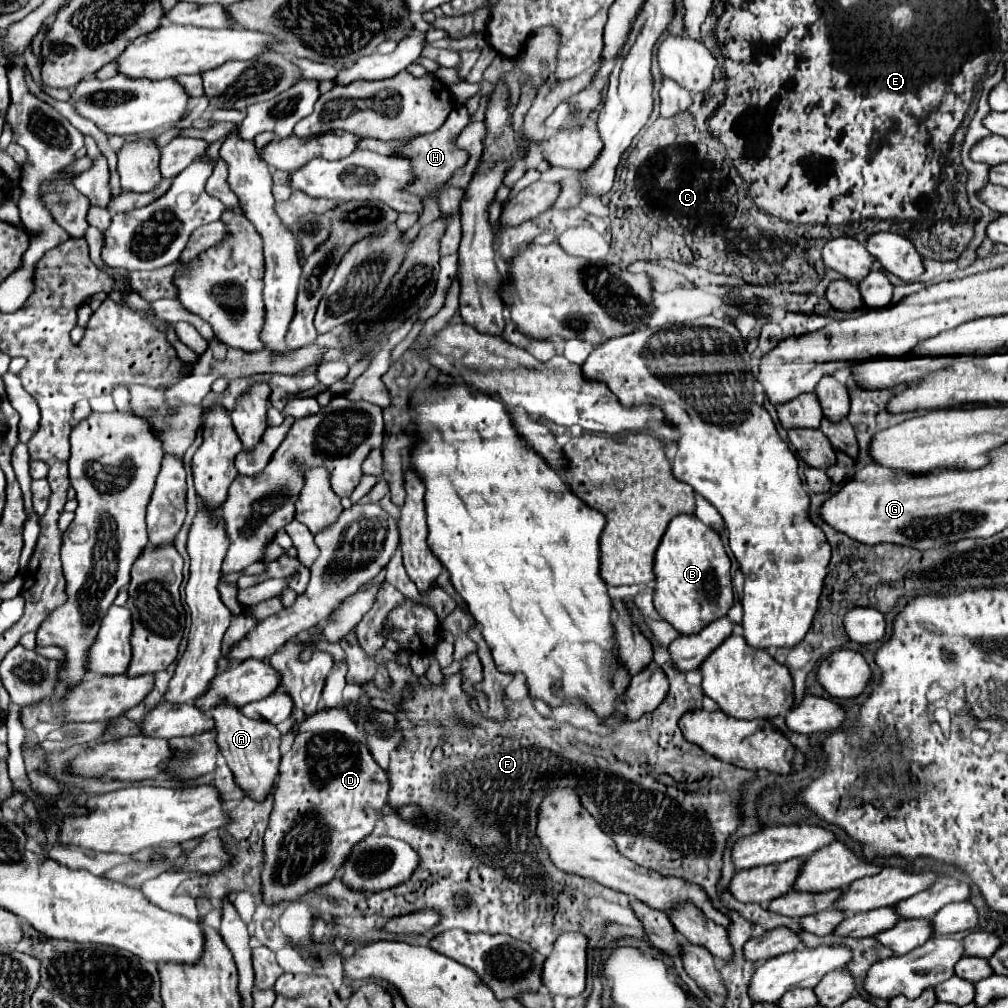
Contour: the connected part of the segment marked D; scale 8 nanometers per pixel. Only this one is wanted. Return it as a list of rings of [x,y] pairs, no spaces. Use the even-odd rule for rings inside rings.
[[[302,731],[296,735],[292,749],[282,755],[280,779],[274,789],[274,809],[264,833],[264,859],[262,859],[262,901],[276,905],[282,901],[296,901],[298,897],[328,885],[350,849],[362,841],[388,803],[388,777],[386,771],[372,759],[368,747],[360,741],[342,737],[340,733],[312,733]]]

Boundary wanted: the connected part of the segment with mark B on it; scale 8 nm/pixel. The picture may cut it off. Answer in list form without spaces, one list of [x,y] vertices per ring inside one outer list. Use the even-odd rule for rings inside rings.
[[[676,515],[654,557],[654,607],[680,635],[694,635],[710,621],[728,615],[734,603],[730,559],[720,535],[694,515]]]

